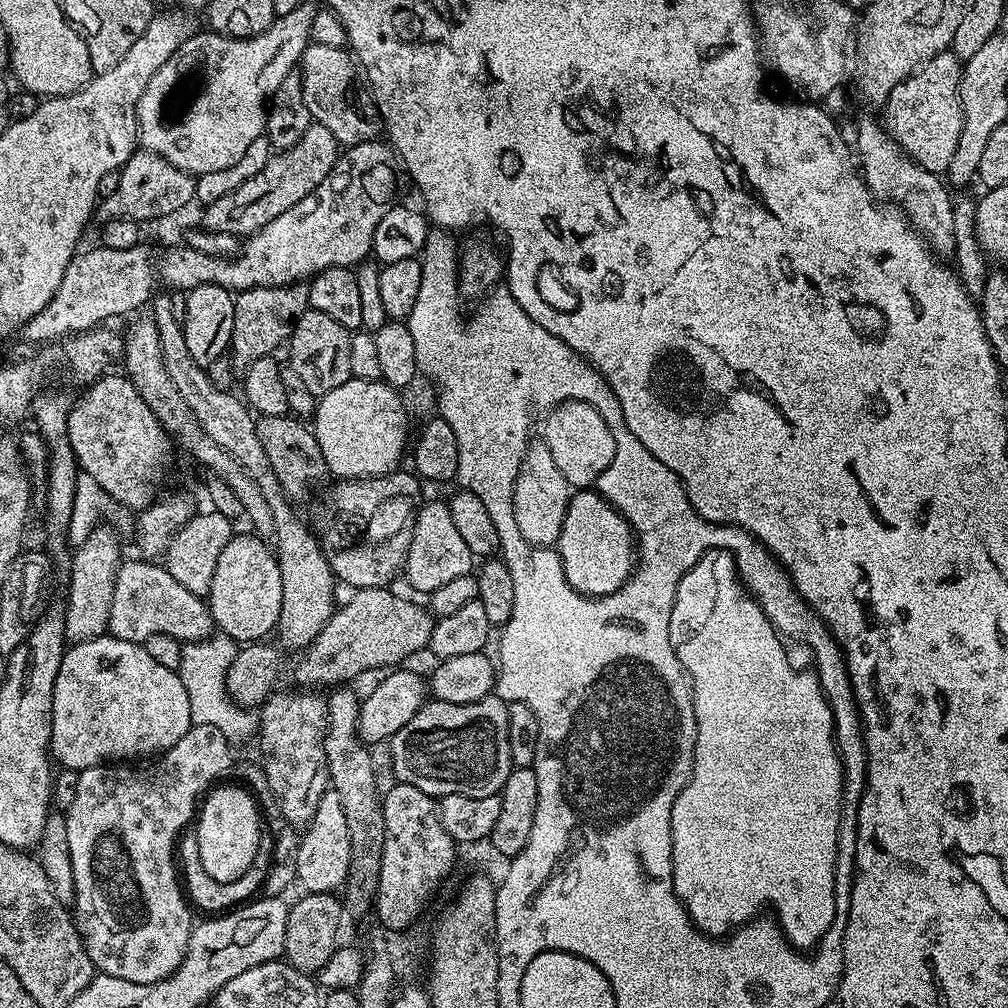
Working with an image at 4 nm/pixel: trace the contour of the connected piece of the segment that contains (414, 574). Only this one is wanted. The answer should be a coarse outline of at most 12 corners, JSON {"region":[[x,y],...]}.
{"region":[[447,503],[416,513],[408,584],[423,594],[474,568]]}

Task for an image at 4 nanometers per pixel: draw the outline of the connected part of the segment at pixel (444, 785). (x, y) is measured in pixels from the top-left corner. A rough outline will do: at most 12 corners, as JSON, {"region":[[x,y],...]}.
{"region":[[429,699],[392,736],[395,779],[497,795],[508,704]]}

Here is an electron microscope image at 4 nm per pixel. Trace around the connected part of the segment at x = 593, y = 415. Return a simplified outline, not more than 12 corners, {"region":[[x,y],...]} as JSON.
{"region":[[564,400],[542,440],[574,488],[591,487],[617,443],[588,403]]}

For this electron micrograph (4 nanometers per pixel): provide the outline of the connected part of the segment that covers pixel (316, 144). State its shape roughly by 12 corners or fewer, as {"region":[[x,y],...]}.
{"region":[[311,123],[238,190],[203,227],[251,236],[330,174],[338,145]]}

